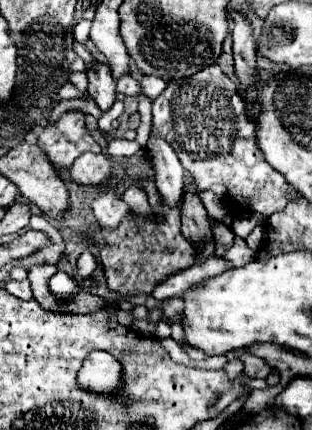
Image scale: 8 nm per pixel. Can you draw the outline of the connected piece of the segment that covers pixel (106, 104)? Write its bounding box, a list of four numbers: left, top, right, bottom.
[87,63,115,111]

